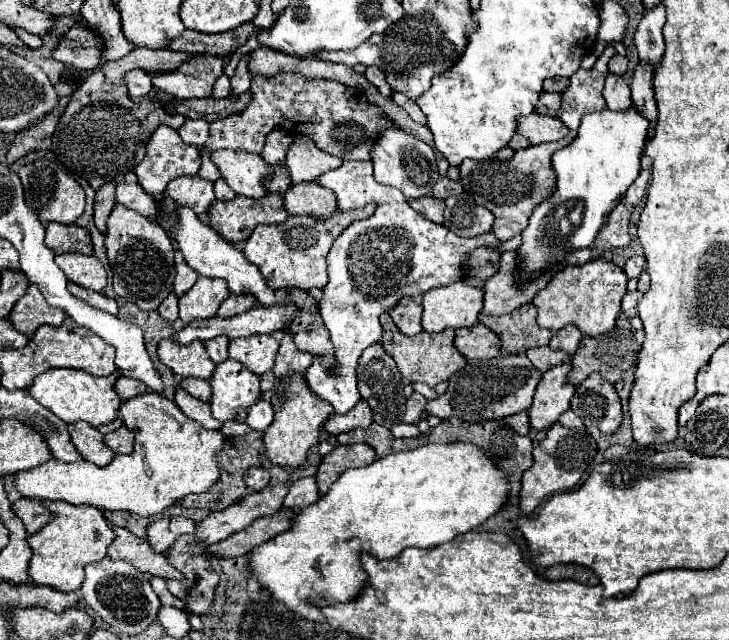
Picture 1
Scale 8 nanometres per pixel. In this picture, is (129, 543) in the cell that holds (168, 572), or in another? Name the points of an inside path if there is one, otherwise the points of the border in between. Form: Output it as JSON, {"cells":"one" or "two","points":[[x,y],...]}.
{"cells":"one","points":[[149,560]]}

